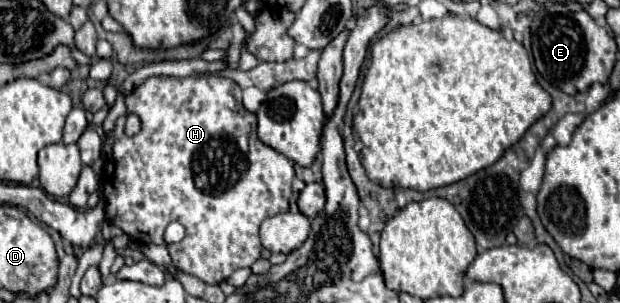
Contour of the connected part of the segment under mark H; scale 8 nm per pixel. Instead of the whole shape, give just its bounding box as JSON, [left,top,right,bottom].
[102,73,294,285]

